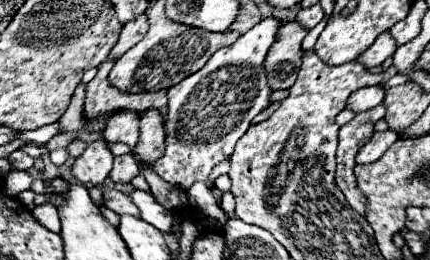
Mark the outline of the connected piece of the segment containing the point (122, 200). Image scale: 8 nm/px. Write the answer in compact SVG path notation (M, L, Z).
M104 190L104 206L110 208L116 214L130 214L130 216L140 216L138 206L132 202L130 196L118 192L118 190Z

